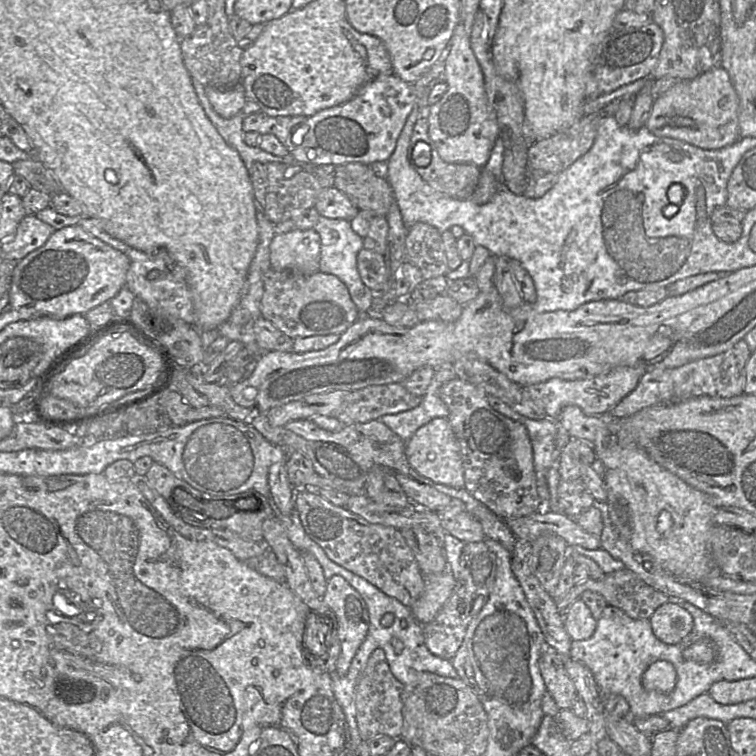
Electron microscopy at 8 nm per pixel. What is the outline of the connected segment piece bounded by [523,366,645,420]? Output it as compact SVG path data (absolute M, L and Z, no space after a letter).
M620 366L591 379L551 378L545 382L523 387L531 400L544 409L546 416L552 420L558 420L562 409L568 405L575 405L590 416L602 416L636 387L644 373L645 369L642 367Z

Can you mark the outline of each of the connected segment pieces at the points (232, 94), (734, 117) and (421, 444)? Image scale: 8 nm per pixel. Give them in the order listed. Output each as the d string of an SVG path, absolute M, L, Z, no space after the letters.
M242 81L230 89L207 86L205 92L214 110L223 118L241 113L248 99Z
M716 67L694 79L678 80L656 98L645 126L654 135L681 140L706 150L719 149L740 139L738 107L739 99L728 72Z
M436 418L424 425L406 446L410 465L423 477L453 488L464 488L464 465L460 444L447 418Z

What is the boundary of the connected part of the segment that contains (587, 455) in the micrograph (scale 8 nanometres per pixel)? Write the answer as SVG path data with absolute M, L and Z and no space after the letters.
M571 438L562 449L557 461L560 480L580 480L581 467L591 466L595 460L596 455L591 444L577 438Z

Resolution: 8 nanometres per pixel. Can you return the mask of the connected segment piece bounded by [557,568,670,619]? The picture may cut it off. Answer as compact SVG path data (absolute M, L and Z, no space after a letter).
M624 568L622 570L605 574L603 579L594 580L589 578L583 583L574 585L568 594L557 603L559 612L564 614L574 601L580 599L581 595L585 591L592 591L602 595L608 605L621 609L632 619L649 619L658 607L670 600L667 595L654 589L643 581L639 575Z

